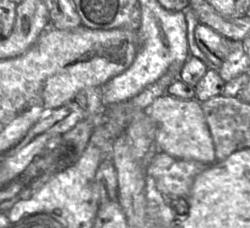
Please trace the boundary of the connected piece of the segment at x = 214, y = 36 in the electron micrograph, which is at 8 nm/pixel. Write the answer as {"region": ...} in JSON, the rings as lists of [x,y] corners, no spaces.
{"region":[[[201,23],[195,29],[195,40],[200,50],[218,68],[232,51],[234,41]]]}

